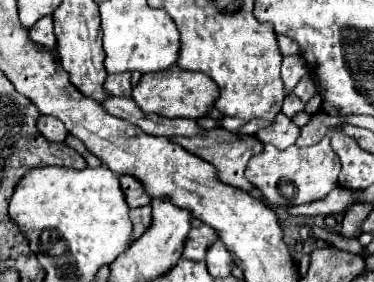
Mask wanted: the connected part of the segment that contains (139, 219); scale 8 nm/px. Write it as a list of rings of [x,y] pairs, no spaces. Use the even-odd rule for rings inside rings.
[[[148,204],[148,206],[144,206],[144,208],[134,208],[134,210],[130,210],[130,220],[132,220],[132,224],[134,224],[134,236],[136,238],[140,238],[144,232],[146,232],[146,228],[150,226],[150,222],[152,222],[152,206]]]

